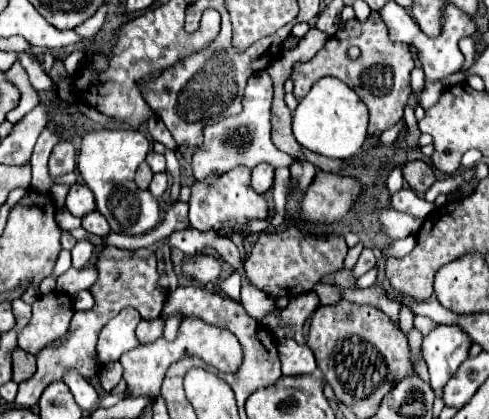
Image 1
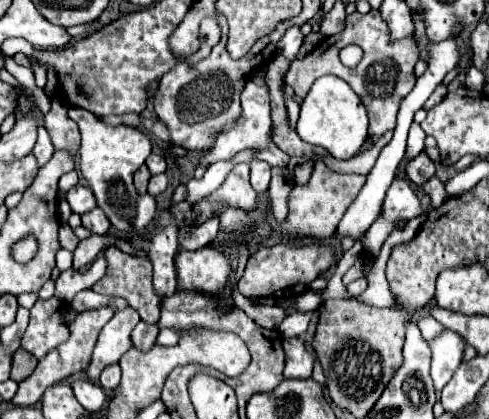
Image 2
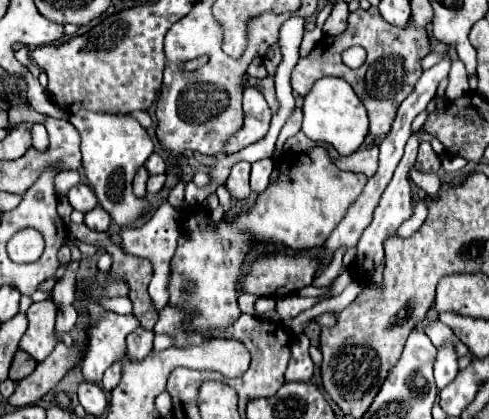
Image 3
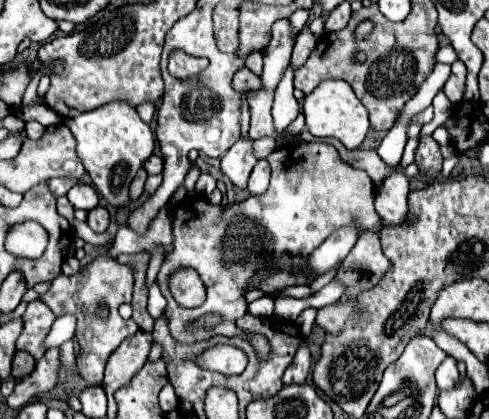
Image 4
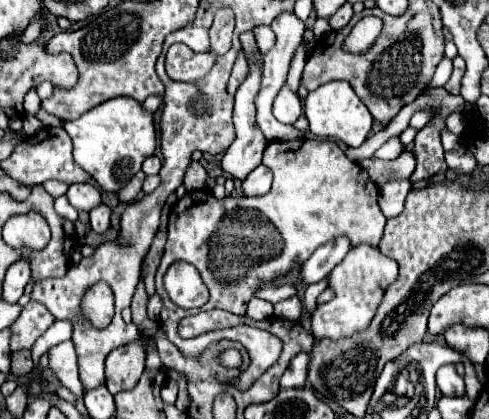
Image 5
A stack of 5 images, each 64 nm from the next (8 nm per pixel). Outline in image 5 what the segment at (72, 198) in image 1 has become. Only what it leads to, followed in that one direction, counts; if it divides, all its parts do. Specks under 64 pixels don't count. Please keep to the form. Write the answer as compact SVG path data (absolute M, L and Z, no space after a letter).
M72 184L66 192L66 198L76 210L86 210L86 212L90 212L100 204L100 192L92 184Z

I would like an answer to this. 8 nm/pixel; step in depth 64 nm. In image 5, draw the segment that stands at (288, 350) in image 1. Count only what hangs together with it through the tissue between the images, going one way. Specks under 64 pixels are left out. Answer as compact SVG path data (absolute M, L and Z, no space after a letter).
M300 352L290 366L286 368L286 372L282 374L280 386L282 388L302 388L306 384L306 376L308 376L308 354Z

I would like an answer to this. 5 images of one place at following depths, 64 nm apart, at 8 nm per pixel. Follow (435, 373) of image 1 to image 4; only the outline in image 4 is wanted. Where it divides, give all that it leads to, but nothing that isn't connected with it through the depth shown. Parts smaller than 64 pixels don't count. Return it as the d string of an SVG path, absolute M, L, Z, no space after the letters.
M446 356L444 362L436 368L436 384L440 390L450 390L458 384L460 374L456 368L456 360L452 356Z

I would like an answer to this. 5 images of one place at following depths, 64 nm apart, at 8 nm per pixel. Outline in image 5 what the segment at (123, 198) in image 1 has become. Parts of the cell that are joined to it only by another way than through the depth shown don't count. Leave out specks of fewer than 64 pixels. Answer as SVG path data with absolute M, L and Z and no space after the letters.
M112 98L78 120L64 122L66 132L74 142L74 160L80 164L104 192L118 194L124 184L142 168L142 162L156 150L156 128L152 114L132 98Z

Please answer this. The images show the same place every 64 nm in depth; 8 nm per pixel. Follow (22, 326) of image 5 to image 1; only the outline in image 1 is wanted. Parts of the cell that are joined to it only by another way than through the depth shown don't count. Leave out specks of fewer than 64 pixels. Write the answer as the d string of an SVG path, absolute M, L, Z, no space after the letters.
M62 292L54 296L38 296L32 304L30 322L18 332L18 346L30 354L38 354L44 346L62 338L74 314L72 298Z

